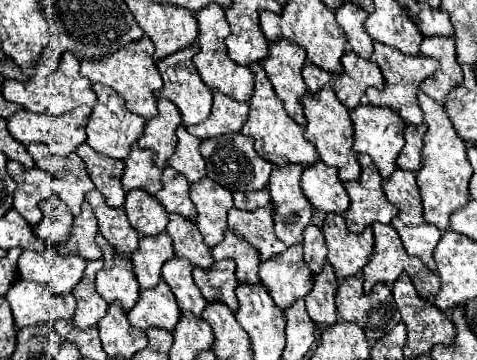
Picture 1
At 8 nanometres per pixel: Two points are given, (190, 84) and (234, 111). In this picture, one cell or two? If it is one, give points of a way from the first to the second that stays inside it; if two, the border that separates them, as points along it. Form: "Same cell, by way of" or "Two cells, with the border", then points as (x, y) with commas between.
Two cells, with the border (186, 127), (197, 125), (201, 122), (207, 121), (207, 118), (209, 117), (209, 114), (212, 110), (213, 92)

